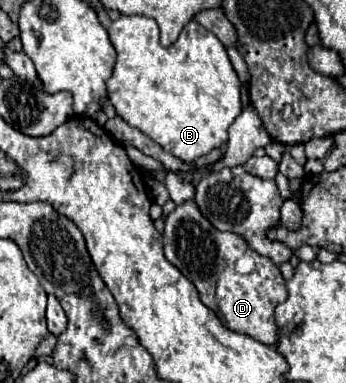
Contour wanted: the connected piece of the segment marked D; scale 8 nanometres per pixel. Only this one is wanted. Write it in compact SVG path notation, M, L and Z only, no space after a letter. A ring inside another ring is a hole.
M196 203L178 205L166 217L164 255L186 279L194 283L200 293L200 301L212 309L228 329L250 335L266 345L276 343L274 309L286 301L286 281L268 257L252 251L240 235L222 233L212 227Z

